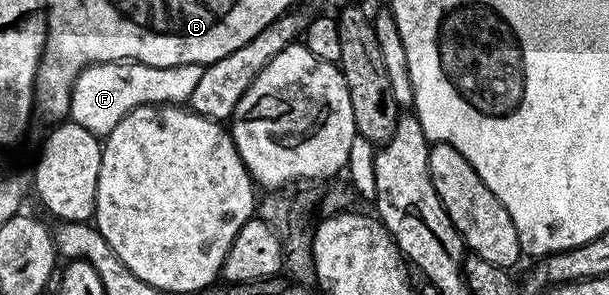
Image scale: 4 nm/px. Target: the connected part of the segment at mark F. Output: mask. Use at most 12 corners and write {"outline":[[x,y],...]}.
{"outline":[[93,63],[71,122],[97,137],[136,107],[180,105],[198,63]]}

